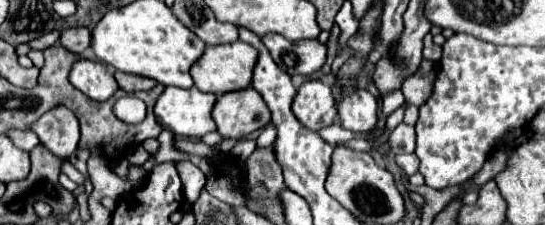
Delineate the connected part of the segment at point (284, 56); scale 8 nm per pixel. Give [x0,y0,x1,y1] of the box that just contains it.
[263,33,325,75]

